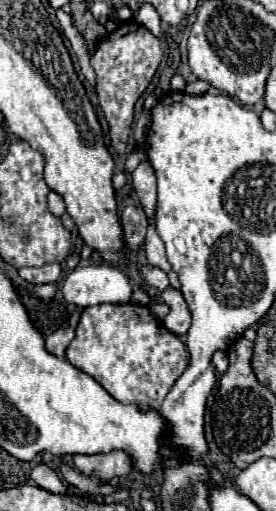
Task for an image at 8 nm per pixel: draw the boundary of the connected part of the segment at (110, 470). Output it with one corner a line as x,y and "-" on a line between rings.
124,451
98,453
98,455
74,455
74,469
84,475
94,475
100,481
110,481
132,471
130,457

